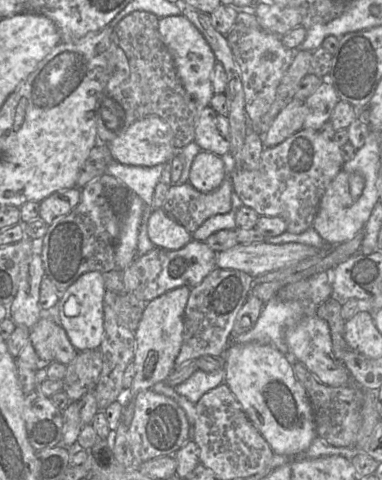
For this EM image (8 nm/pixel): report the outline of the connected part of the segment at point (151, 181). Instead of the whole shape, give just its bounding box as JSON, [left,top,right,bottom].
[105,161,165,207]

